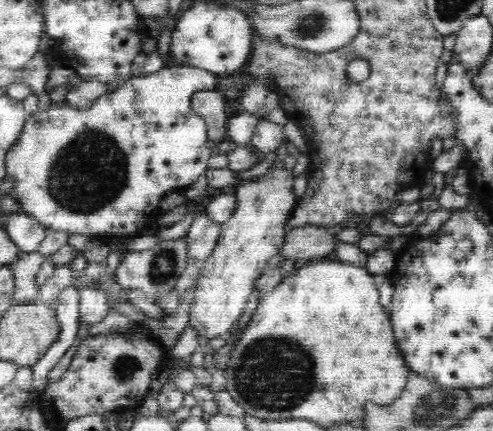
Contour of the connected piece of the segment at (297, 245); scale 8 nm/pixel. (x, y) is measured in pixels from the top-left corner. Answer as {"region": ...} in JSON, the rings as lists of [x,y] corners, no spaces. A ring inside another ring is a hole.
{"region":[[[305,225],[299,229],[292,228],[285,234],[283,249],[279,250],[279,254],[284,259],[313,261],[313,257],[331,253],[337,244],[337,239],[325,229],[319,229],[317,225]]]}

